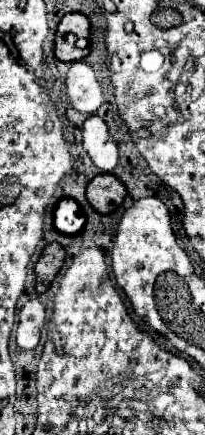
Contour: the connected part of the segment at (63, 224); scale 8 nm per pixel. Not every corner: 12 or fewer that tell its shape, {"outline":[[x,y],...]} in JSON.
{"outline":[[61,199],[53,225],[63,235],[83,229],[85,217],[73,199]]}

